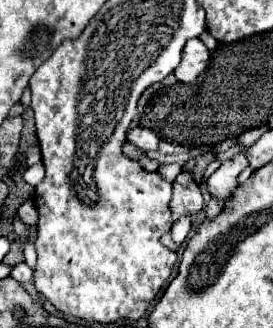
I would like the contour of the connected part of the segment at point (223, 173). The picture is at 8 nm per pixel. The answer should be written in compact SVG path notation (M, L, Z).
M238 152L234 158L226 160L210 178L208 178L208 188L212 196L218 196L222 200L228 200L232 196L232 192L236 190L236 178L238 174L248 166L248 158L244 156L244 152Z

